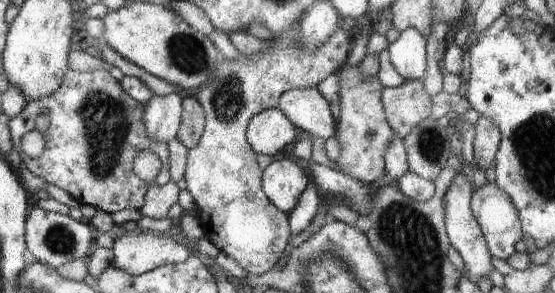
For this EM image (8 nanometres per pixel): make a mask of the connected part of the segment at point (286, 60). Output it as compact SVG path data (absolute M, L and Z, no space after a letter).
M299 21L295 22L284 36L273 39L275 46L269 52L253 56L241 55L236 61L220 59L211 79L195 96L205 113L205 128L198 145L188 150L184 177L187 189L194 198L205 238L214 243L221 253L232 257L248 274L255 276L268 273L278 263L282 252L289 246L291 231L289 214L274 206L263 192L263 170L256 161L257 153L247 140L248 122L256 114L276 108L284 92L298 88L316 88L318 83L324 81L331 73L336 73L346 63L352 48L352 41L340 27L337 27L327 43L317 50L300 46L295 41L298 30Z

